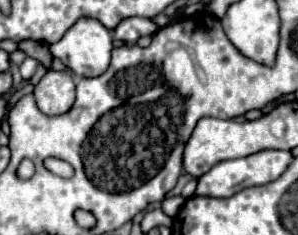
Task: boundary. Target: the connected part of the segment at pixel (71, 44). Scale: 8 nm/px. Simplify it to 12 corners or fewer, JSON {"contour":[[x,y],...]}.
{"contour":[[81,17],[51,45],[77,77],[105,73],[111,31]]}

